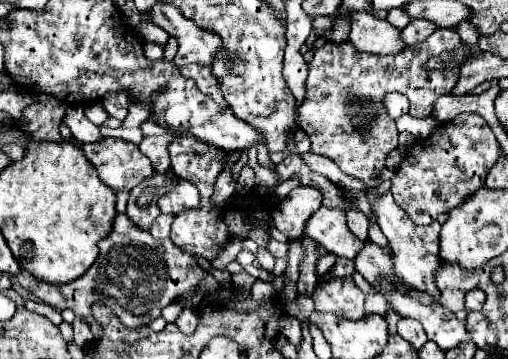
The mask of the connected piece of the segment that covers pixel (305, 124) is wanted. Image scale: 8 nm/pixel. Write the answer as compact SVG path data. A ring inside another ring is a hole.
M436 29L424 41L410 45L394 55L376 55L376 53L356 51L354 45L348 41L342 41L342 43L326 41L320 49L314 51L314 57L309 63L308 79L306 79L306 97L302 105L296 109L296 121L300 129L308 135L312 143L312 153L332 159L342 169L342 173L358 179L364 185L364 193L370 193L372 189L376 189L382 183L380 173L386 167L388 153L398 147L396 123L384 109L386 93L392 93L392 91L404 93L410 99L412 117L430 117L434 101L440 95L448 95L452 91L452 85L456 85L458 73L440 73L440 71L430 73L422 69L422 65L424 61L428 61L428 57L442 53L444 49L456 49L456 45L460 45L460 37L454 29Z

